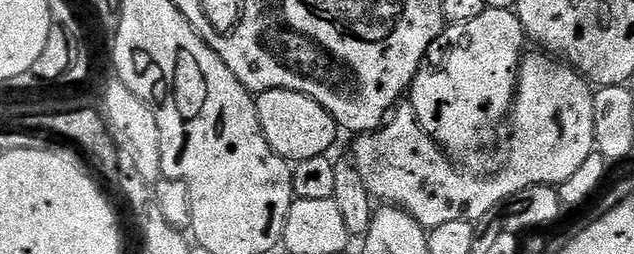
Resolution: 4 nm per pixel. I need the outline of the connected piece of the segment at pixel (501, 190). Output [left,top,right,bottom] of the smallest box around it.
[352,52,596,232]

